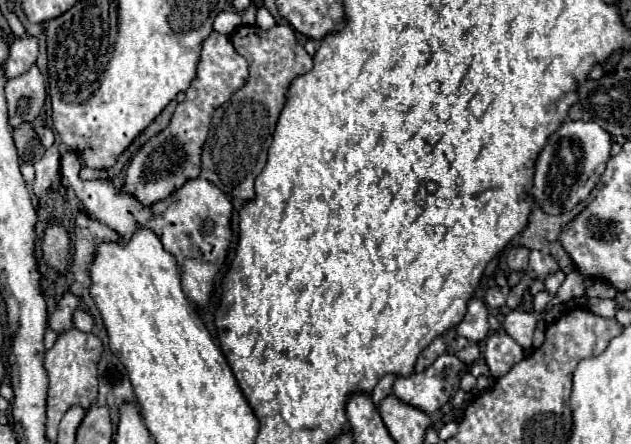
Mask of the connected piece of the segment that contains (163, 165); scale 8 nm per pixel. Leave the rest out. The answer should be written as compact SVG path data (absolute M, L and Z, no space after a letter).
M212 31L202 41L196 79L186 91L186 101L178 103L178 109L174 111L170 125L158 135L154 135L148 143L144 143L140 151L134 155L130 167L126 169L122 191L134 195L142 205L150 207L170 197L186 181L196 179L202 171L200 155L208 139L214 111L220 105L224 105L238 89L242 89L246 81L248 81L248 61L242 55L238 55L238 51L234 49L232 37Z

